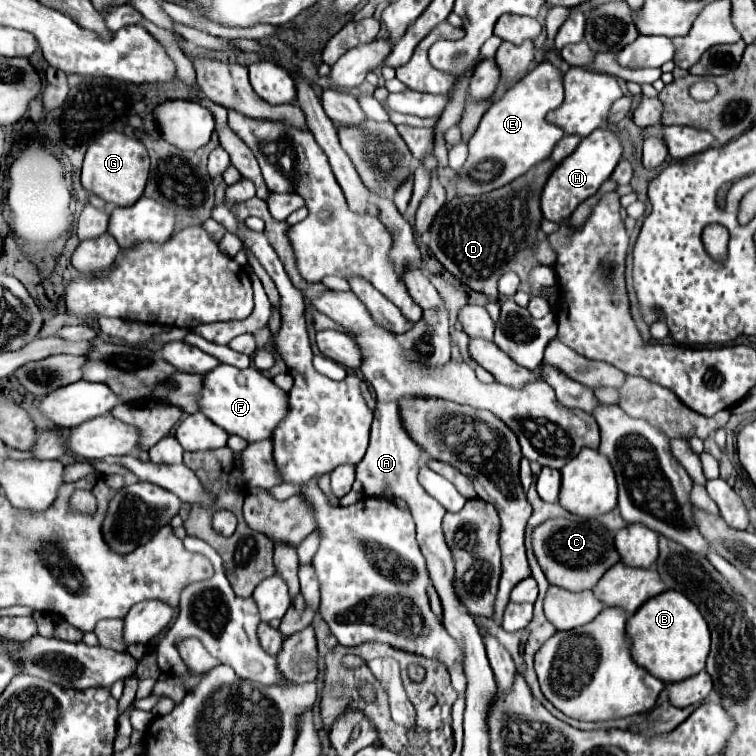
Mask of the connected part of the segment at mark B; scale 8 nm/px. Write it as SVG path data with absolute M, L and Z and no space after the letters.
M669 589L655 599L649 599L643 603L643 607L639 607L635 615L627 619L625 627L627 639L631 641L629 645L633 661L663 683L683 681L705 669L705 659L709 655L711 643L709 627L699 609L679 591Z

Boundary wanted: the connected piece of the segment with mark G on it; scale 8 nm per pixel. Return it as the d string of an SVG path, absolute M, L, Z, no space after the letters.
M109 131L107 135L99 135L87 149L83 171L81 171L81 185L85 191L101 197L107 203L117 207L127 207L137 203L143 195L145 183L149 175L149 155L143 143L125 133Z

